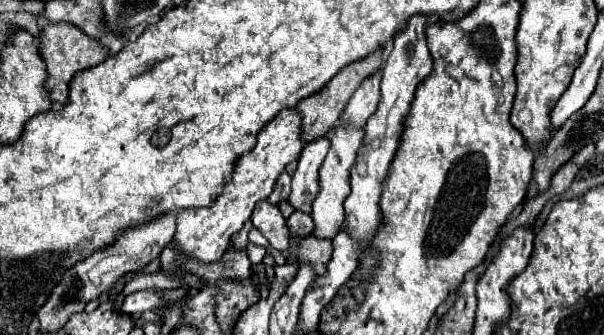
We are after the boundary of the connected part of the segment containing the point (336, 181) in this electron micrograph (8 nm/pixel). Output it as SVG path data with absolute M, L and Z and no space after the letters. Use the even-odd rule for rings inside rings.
M338 125L332 135L330 151L320 167L320 193L312 203L312 219L314 219L314 237L332 239L344 221L344 199L350 195L350 169L356 159L356 151L362 143L362 129L354 129L352 125Z

